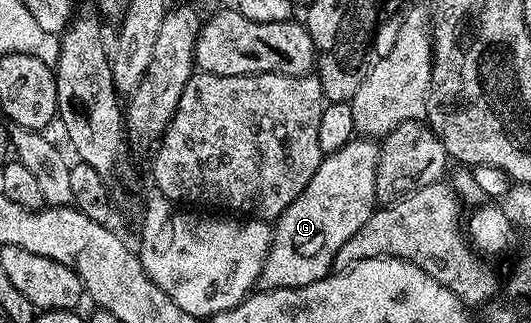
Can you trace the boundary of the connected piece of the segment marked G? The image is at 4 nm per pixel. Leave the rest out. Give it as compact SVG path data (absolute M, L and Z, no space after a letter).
M354 139L339 147L339 151L323 156L310 182L273 225L273 242L260 279L260 284L266 290L309 286L329 275L339 247L343 247L343 243L347 243L347 239L351 239L351 235L355 235L355 231L359 231L359 227L371 219L378 204L375 171L379 167L380 154L381 146L376 140Z

